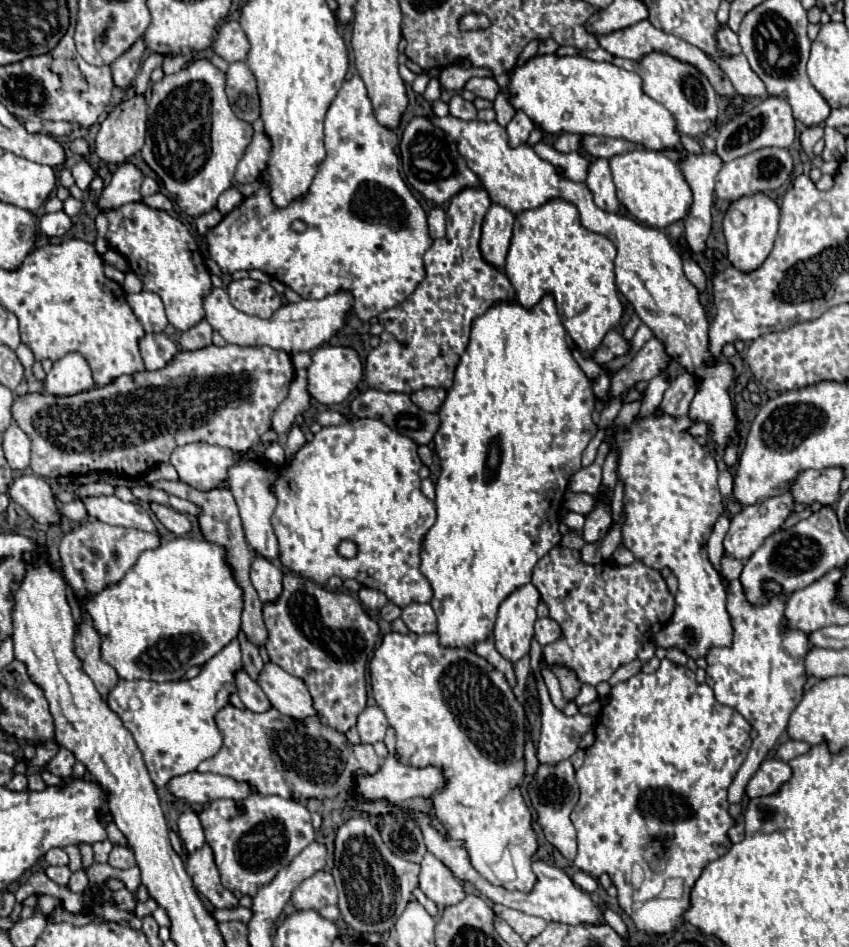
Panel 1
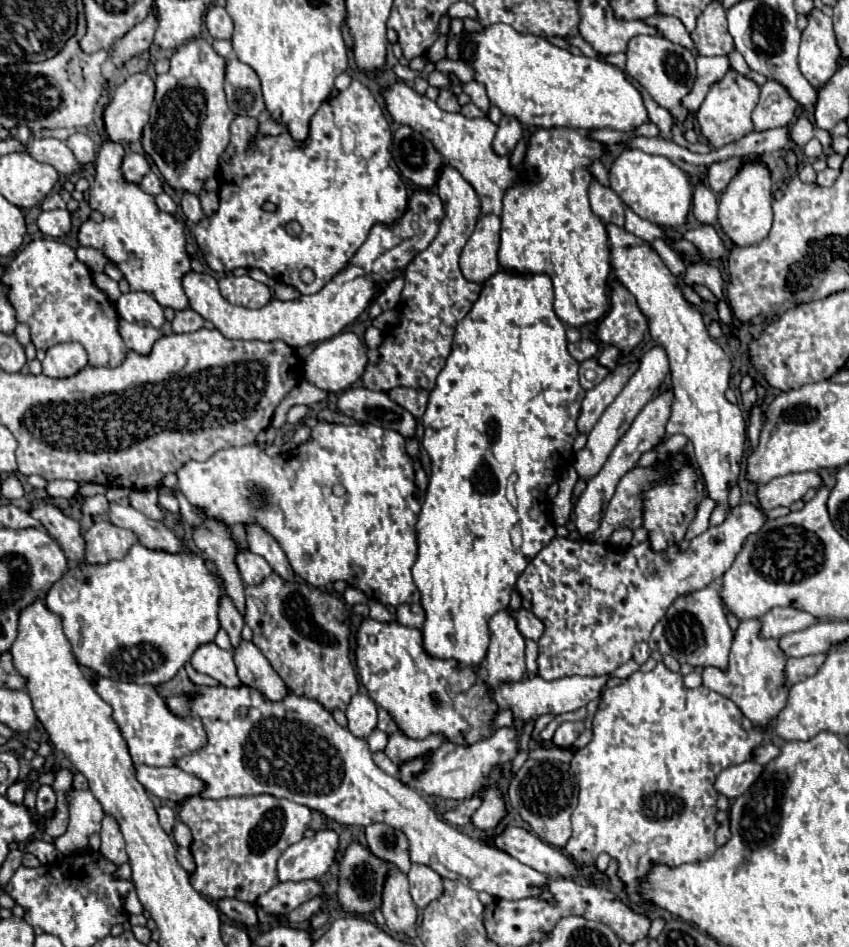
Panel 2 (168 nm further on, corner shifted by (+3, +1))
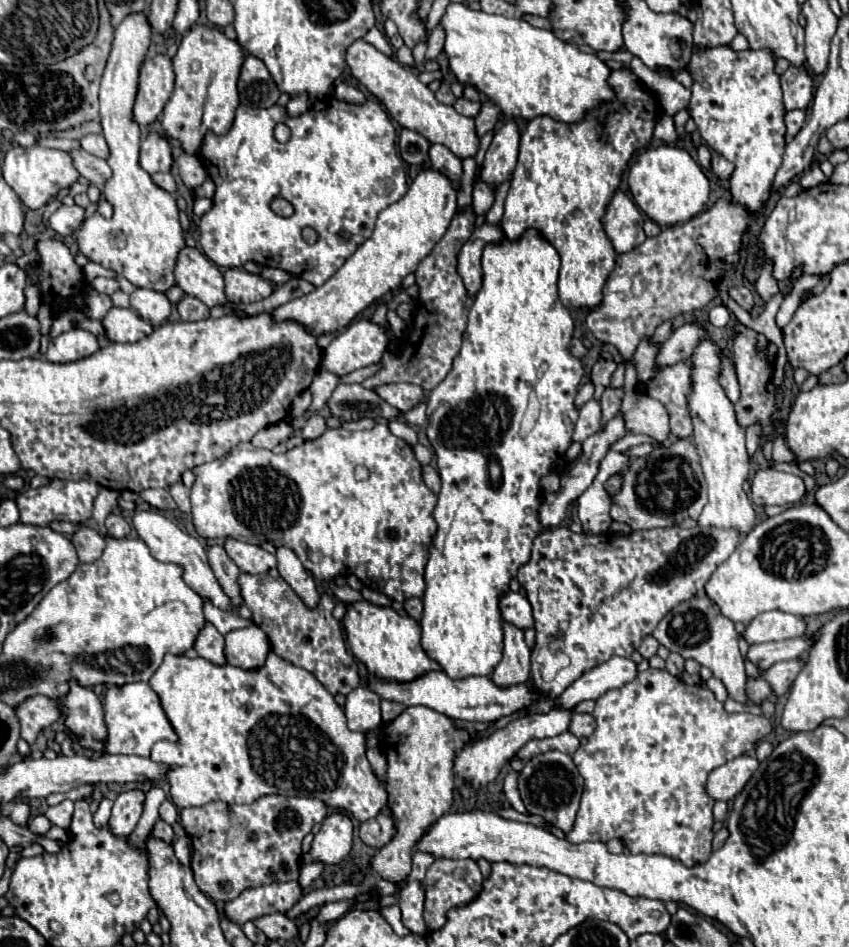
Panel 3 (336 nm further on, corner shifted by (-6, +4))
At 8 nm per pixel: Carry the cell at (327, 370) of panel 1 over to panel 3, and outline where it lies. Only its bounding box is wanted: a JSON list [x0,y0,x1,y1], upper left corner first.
[323,320,389,376]

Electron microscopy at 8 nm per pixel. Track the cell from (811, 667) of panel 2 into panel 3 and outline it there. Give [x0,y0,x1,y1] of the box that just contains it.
[763,658,803,698]

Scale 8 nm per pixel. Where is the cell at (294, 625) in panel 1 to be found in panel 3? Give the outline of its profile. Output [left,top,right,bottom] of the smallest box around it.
[237,568,359,694]

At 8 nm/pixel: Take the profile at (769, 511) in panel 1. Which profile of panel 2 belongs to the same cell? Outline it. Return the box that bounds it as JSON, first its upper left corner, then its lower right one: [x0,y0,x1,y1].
[516,503,766,681]

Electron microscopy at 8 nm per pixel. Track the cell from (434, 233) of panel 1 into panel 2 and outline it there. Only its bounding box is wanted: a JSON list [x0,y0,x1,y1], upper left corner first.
[182,191,444,349]

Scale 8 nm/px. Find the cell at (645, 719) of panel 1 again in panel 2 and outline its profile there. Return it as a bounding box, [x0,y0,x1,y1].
[566,661,762,903]

